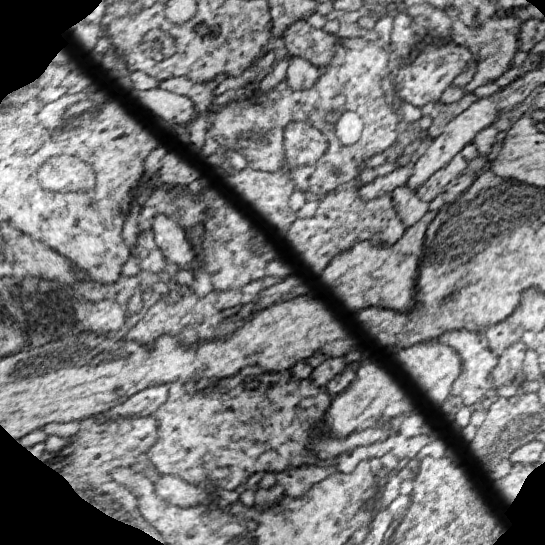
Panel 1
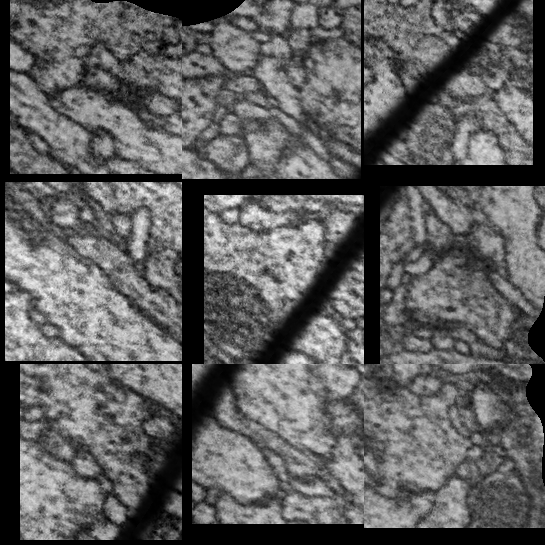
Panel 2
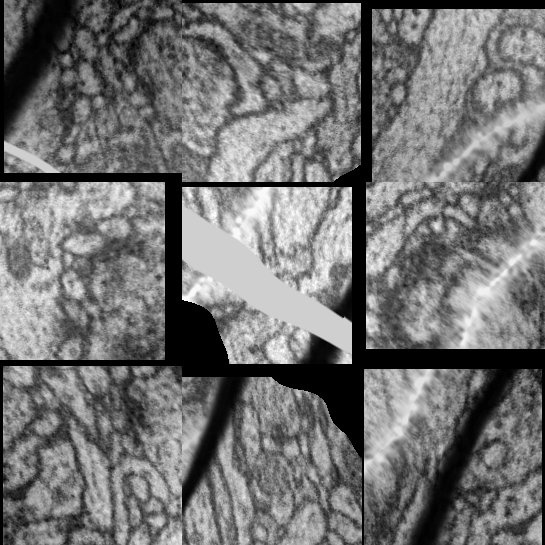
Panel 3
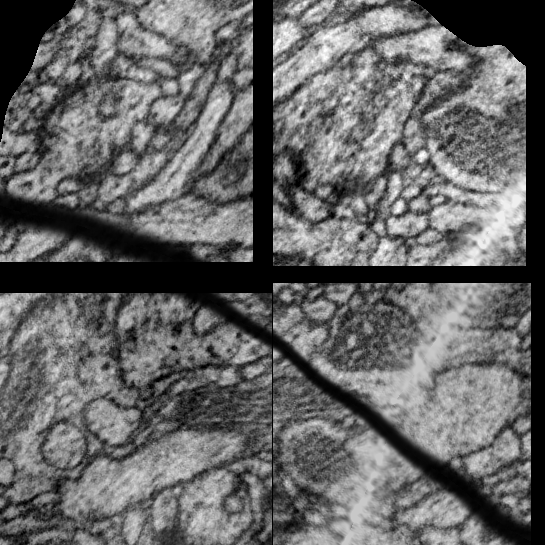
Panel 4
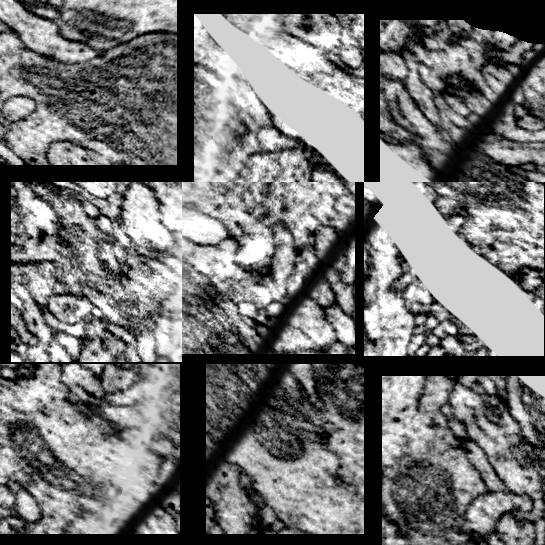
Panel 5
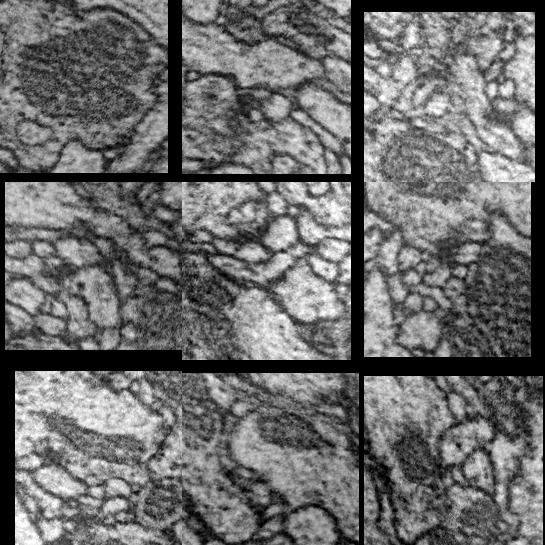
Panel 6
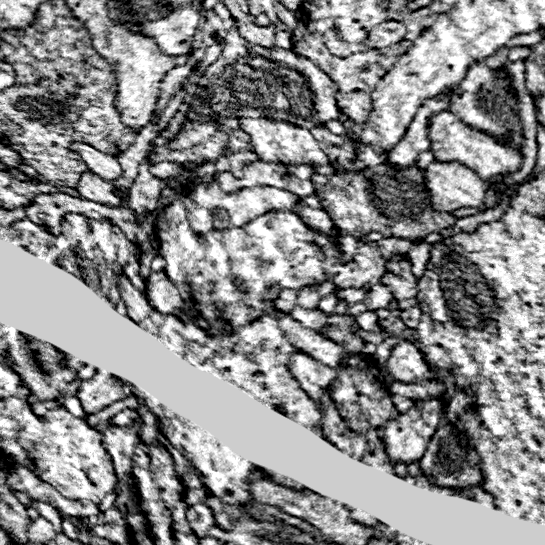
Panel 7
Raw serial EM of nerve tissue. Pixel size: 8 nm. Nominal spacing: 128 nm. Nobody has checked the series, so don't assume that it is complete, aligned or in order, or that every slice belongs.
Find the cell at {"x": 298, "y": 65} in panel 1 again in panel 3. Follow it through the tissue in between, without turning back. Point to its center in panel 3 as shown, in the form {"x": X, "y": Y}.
{"x": 57, "y": 494}

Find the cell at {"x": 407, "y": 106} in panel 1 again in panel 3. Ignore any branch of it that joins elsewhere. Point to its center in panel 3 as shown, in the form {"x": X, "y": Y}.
{"x": 132, "y": 31}

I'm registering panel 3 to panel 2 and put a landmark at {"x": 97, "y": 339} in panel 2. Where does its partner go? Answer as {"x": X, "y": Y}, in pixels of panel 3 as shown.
{"x": 390, "y": 155}

